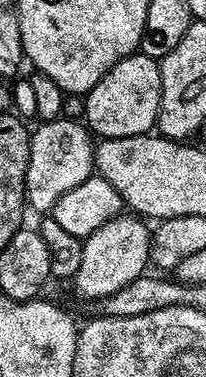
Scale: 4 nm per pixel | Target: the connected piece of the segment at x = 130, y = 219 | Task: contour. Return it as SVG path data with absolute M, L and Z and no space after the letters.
M124 213L113 221L101 225L97 233L88 235L83 240L81 269L77 269L73 286L85 298L102 301L105 297L117 293L117 289L125 289L129 281L144 274L149 267L152 239L152 232L146 225L148 226L142 218L131 213Z

